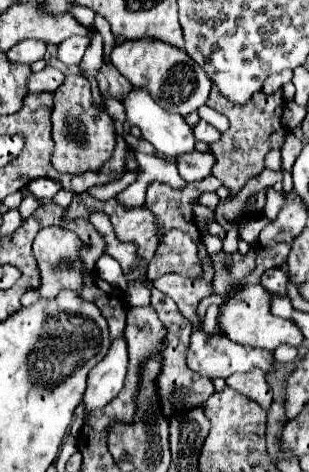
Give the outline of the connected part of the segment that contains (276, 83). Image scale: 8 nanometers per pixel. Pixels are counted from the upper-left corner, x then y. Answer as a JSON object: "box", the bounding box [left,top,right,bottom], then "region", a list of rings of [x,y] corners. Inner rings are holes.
{"box":[263,69,293,93],"region":[[[291,69],[281,71],[281,73],[277,73],[277,75],[271,75],[271,77],[263,83],[263,93],[275,93],[275,91],[283,89],[283,85],[291,81],[291,75],[293,75]]]}

